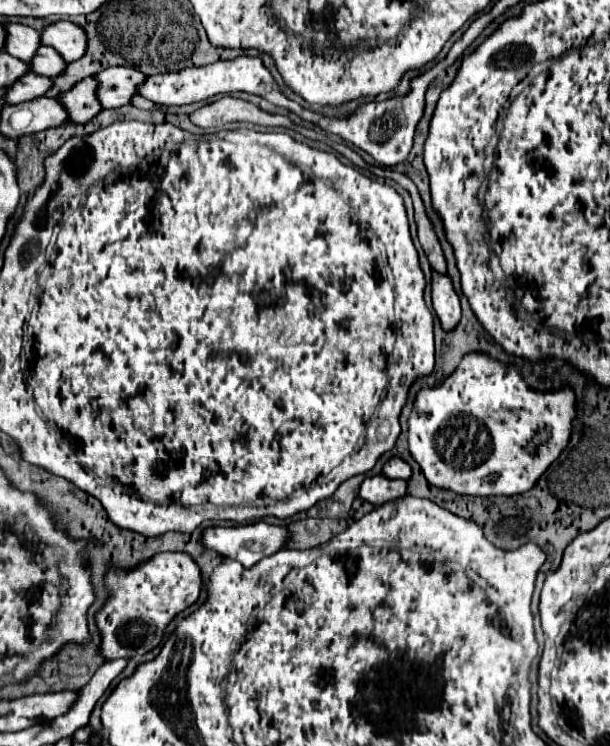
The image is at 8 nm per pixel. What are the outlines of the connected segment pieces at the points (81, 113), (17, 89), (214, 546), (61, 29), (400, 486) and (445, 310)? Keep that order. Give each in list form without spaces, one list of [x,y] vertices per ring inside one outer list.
[[[86,77],[84,81],[78,81],[72,89],[62,91],[58,95],[58,101],[60,105],[64,105],[70,121],[74,123],[90,121],[102,109],[96,97],[96,81],[92,81],[92,77]]]
[[[26,71],[18,81],[14,81],[10,87],[6,87],[4,101],[10,105],[16,105],[16,103],[36,99],[36,97],[44,95],[50,89],[50,85],[52,85],[52,81],[48,77]]]
[[[258,521],[236,527],[206,527],[200,543],[228,559],[240,561],[244,567],[252,567],[262,557],[276,553],[286,539],[288,531],[284,527]]]
[[[56,21],[42,29],[42,43],[54,47],[68,63],[84,55],[86,37],[84,37],[84,29],[76,27],[72,21]]]
[[[384,475],[366,477],[364,483],[360,485],[360,491],[358,491],[358,495],[372,505],[382,505],[384,501],[390,501],[390,499],[400,497],[404,493],[406,493],[406,481],[388,479]]]
[[[432,271],[432,303],[442,327],[446,331],[454,329],[460,321],[460,299],[454,291],[452,279],[438,271]]]

